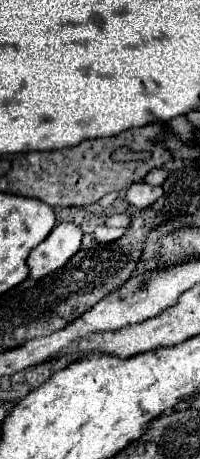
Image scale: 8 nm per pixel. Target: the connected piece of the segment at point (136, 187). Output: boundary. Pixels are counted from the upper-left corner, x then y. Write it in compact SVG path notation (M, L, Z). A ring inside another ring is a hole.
M136 182L126 190L126 200L128 204L134 204L136 208L144 210L152 206L160 196L162 196L162 186L152 186L148 182Z

